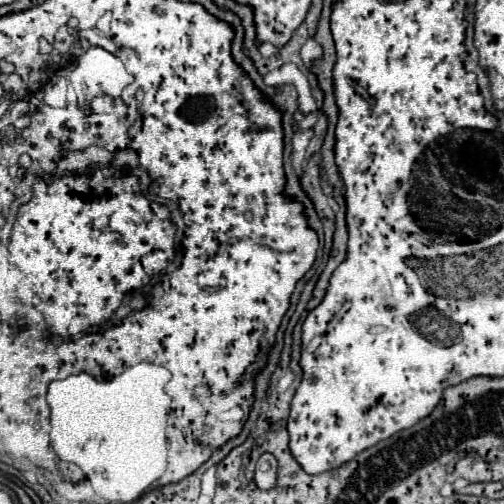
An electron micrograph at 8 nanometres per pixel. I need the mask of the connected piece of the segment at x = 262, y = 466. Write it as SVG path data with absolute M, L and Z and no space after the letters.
M262 454L254 470L254 484L260 490L272 490L276 486L276 472L278 472L276 458L272 454Z

